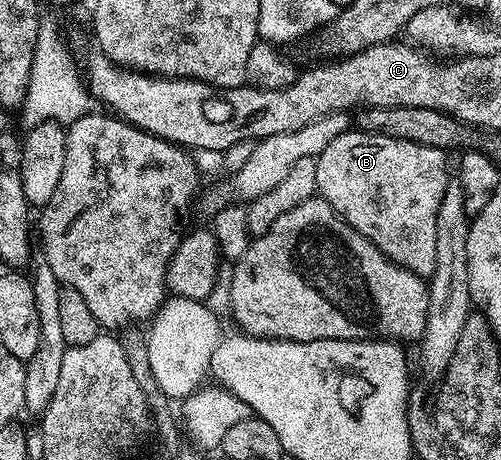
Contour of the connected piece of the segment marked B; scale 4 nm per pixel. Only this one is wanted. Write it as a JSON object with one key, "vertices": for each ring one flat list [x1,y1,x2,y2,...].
{"vertices":[[351,128,336,136,336,140,318,154,317,193,348,225,356,228,360,236,376,244,389,262,403,266,426,280,436,268,436,216,440,212,446,186,452,180,451,175,446,175,446,158,443,151,431,146]]}

